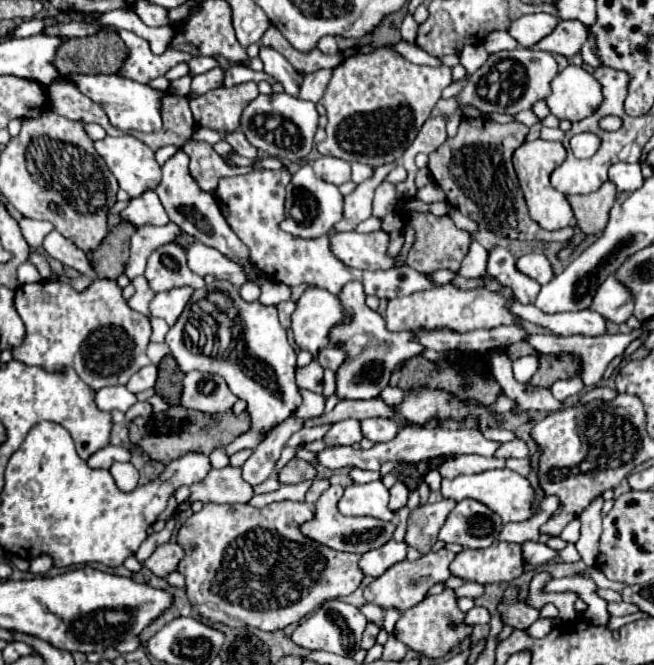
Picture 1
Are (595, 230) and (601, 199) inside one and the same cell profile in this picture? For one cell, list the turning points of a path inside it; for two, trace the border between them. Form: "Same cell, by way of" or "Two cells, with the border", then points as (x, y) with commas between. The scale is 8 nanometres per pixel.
Same cell, by way of (597, 214)

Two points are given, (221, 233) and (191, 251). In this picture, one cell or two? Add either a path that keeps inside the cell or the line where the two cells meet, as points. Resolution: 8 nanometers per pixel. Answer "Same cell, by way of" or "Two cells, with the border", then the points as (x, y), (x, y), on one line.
Two cells, with the border (196, 240), (206, 246), (210, 246), (210, 248), (219, 250), (226, 258), (232, 259), (232, 262), (240, 263), (243, 267)

